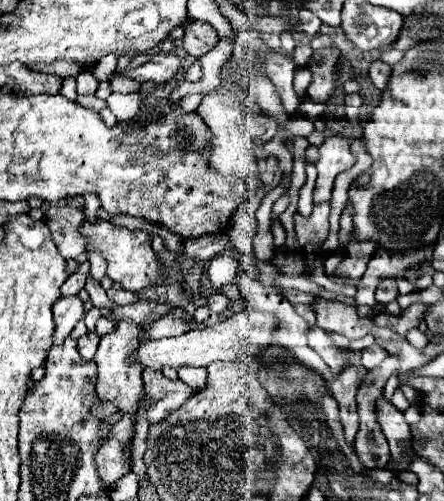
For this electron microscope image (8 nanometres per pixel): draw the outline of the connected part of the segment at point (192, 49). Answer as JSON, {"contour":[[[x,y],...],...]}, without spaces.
{"contour":[[[190,20],[184,28],[184,40],[182,46],[186,48],[186,52],[190,56],[204,56],[206,52],[210,52],[216,42],[218,42],[218,34],[206,24],[206,22],[198,22],[198,20]]]}

